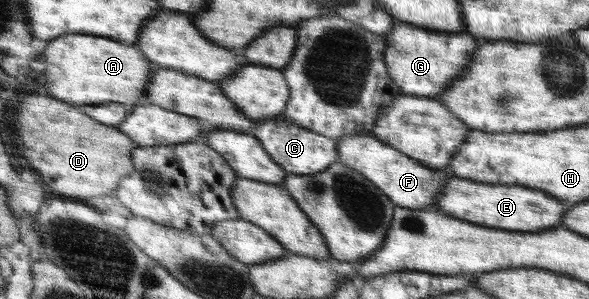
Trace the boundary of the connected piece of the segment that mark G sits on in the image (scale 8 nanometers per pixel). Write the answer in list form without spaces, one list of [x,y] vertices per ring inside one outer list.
[[[397,21],[384,36],[388,74],[405,95],[435,97],[466,70],[485,39],[466,32],[440,32]]]

